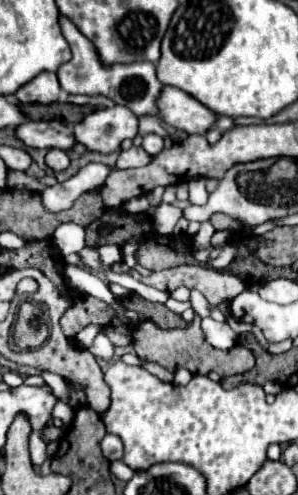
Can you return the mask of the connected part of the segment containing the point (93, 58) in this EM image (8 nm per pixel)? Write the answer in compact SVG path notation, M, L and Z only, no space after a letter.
M65 16L59 18L61 22L61 30L65 40L71 46L73 58L59 66L57 70L57 78L59 84L65 92L69 94L87 94L87 96L95 96L95 94L103 94L111 100L115 100L121 106L127 106L135 116L143 116L143 114L157 114L157 106L155 106L155 98L161 90L161 82L157 78L155 72L155 64L153 62L133 62L133 64L113 64L111 68L105 68L99 62L99 56L95 52L95 46L91 40L87 40L87 36L83 36L83 32Z

